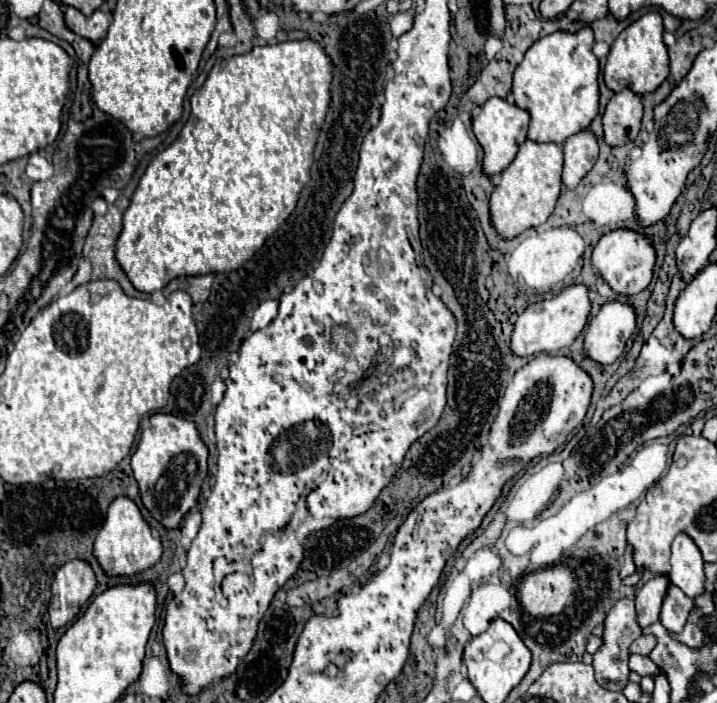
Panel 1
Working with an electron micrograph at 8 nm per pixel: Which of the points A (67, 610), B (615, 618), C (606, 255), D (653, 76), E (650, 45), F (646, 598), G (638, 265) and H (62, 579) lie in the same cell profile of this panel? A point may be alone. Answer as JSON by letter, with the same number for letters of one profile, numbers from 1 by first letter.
{"A":1,"B":2,"C":3,"D":4,"E":4,"F":5,"G":3,"H":1}

